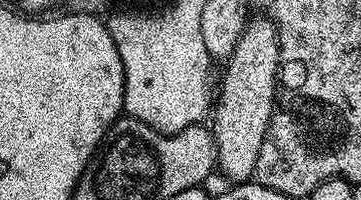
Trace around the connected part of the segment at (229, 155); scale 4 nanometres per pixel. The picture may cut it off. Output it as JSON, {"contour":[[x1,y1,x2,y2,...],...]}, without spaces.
{"contour":[[256,18,249,19,248,23,244,25,244,33,238,38,238,46,234,46,231,60,227,61,224,72,224,81,219,81,218,95,214,100,214,115,210,120,210,131,212,133,212,141,216,144,216,168,219,171,224,171,224,176,228,182,248,182,255,177,256,163,258,162,258,154,262,150,262,142,268,133,268,127,272,121,272,113,277,111,278,103,276,104,276,92,278,93,278,73,280,71,280,33,273,21,268,18,260,18,264,20,256,20]]}

